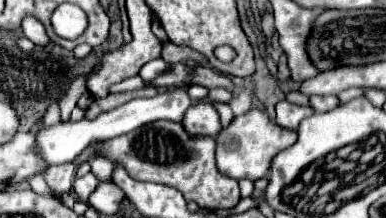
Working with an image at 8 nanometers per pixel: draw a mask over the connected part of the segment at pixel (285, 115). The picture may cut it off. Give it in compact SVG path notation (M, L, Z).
M285 99L279 101L275 109L277 109L277 123L283 125L285 129L297 129L299 123L313 113L311 107L295 105L295 103L289 103L289 101L285 101Z

